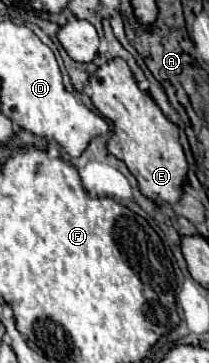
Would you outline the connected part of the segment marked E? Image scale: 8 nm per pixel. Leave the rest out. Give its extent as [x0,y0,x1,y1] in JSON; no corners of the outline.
[87,59,189,205]

